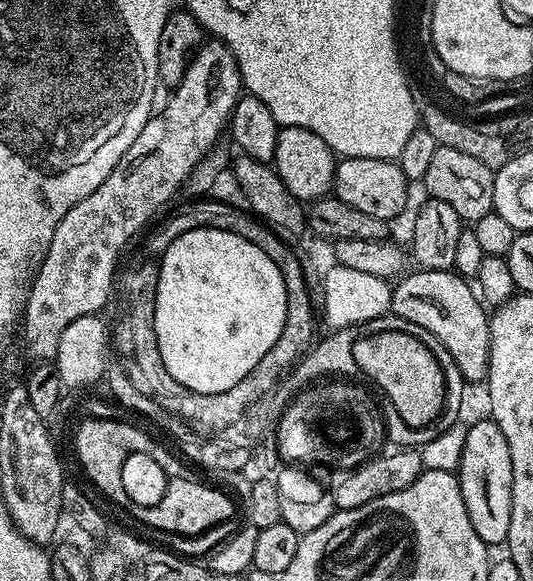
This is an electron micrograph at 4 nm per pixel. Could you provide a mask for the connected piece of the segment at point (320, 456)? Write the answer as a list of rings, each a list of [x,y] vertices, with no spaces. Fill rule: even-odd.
[[[334,377],[304,388],[290,401],[287,409],[281,415],[275,431],[275,450],[283,464],[309,465],[308,463],[330,463],[333,461],[336,465],[344,464],[346,465],[345,468],[351,469],[385,450],[388,438],[383,412],[378,403],[376,407],[375,399],[368,393],[366,388],[352,382],[356,381],[344,377]],[[343,411],[350,411],[351,417],[355,420],[356,437],[352,438],[351,441],[349,441],[350,433],[347,427],[340,421],[334,422],[336,417],[340,416]]]

